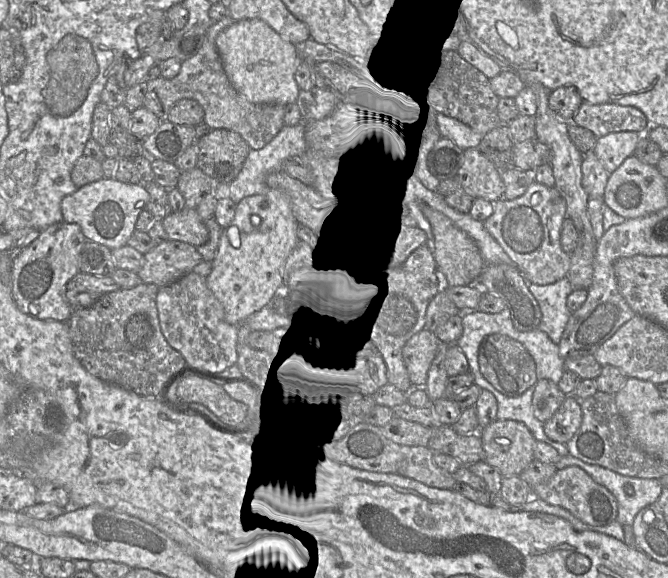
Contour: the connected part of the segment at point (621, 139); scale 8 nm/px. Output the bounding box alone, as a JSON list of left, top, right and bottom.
[593,131,642,174]

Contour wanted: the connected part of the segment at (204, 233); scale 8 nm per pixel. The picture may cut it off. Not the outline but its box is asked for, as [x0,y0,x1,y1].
[162,207,209,246]

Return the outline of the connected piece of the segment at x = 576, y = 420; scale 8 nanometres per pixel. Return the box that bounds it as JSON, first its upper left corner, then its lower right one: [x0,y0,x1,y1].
[544,395,582,444]

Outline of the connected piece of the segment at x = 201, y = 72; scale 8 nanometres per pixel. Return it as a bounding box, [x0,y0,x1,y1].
[144,34,285,150]

